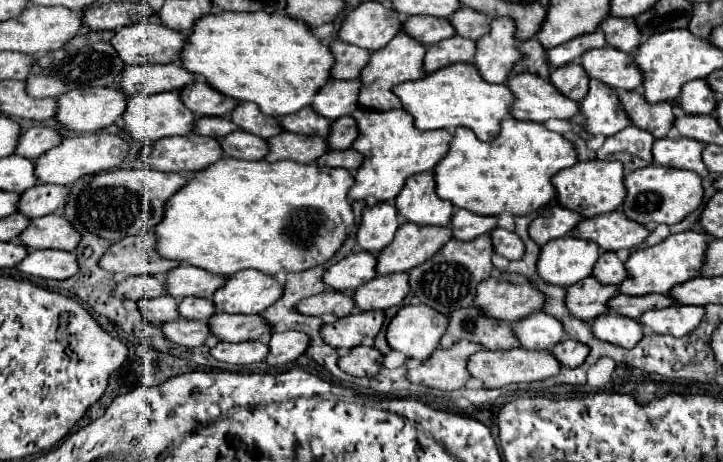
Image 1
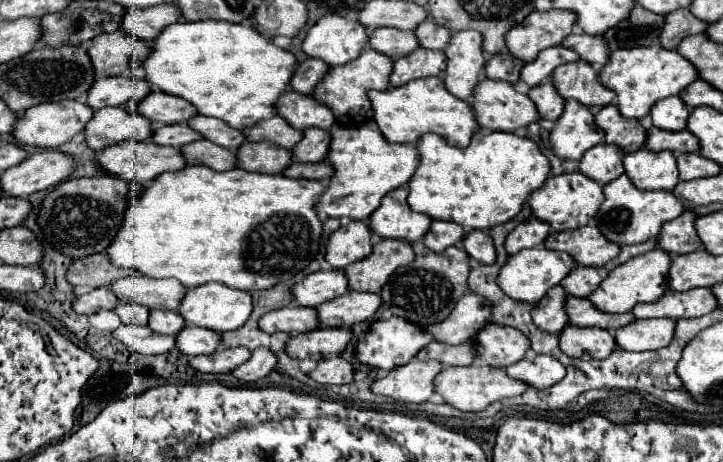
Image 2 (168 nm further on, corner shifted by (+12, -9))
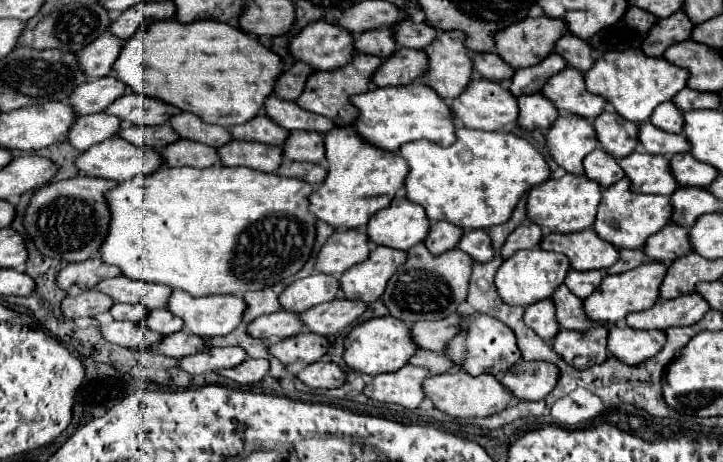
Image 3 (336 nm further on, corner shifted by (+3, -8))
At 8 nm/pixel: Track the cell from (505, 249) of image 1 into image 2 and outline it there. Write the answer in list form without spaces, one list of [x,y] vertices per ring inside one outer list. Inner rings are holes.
[[[484,231],[466,233],[462,239],[462,247],[472,259],[476,259],[480,263],[490,265],[492,261],[496,261],[496,251],[494,251],[492,239]]]

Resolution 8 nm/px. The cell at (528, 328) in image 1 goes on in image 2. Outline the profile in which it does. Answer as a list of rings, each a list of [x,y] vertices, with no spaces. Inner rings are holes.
[[[488,323],[474,339],[476,343],[476,359],[474,363],[490,365],[490,367],[508,367],[524,357],[528,351],[528,339],[504,325]]]

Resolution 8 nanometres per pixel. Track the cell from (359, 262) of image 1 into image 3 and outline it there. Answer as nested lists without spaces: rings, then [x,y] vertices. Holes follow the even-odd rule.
[[[315,272],[303,280],[293,282],[289,288],[285,288],[279,296],[279,302],[281,302],[283,310],[301,314],[321,302],[335,300],[339,290],[341,290],[341,286],[335,276],[325,276],[325,274]]]

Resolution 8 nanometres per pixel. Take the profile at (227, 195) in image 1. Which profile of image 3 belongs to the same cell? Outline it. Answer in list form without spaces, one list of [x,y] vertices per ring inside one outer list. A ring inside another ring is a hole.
[[[161,168],[151,176],[135,176],[107,192],[113,214],[101,258],[117,266],[123,276],[181,288],[191,296],[235,294],[269,288],[297,274],[315,244],[315,216],[309,212],[311,184],[251,168]]]

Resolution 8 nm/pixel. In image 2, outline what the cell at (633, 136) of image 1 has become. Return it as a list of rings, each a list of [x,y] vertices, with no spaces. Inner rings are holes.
[[[600,143],[588,149],[588,153],[584,153],[584,157],[580,159],[580,173],[602,185],[614,181],[624,173],[620,149],[608,143]]]

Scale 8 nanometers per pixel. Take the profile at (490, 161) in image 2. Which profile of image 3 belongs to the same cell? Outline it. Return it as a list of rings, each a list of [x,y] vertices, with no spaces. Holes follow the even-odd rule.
[[[459,128],[457,142],[449,148],[429,140],[417,140],[403,144],[399,154],[411,168],[405,180],[407,198],[421,204],[431,222],[447,220],[463,230],[505,224],[521,196],[551,178],[551,170],[541,152],[537,152],[527,140],[509,132]]]

